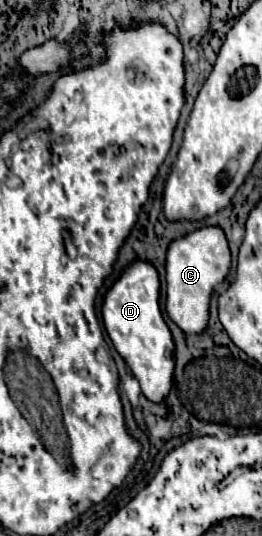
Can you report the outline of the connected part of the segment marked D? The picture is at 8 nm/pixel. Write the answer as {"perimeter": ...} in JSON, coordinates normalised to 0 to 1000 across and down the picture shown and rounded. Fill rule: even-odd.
{"perimeter":[[[508,487],[408,539],[385,569],[393,606],[454,662],[477,670],[538,729],[576,748],[615,748],[653,726],[660,703],[660,632],[607,576],[607,513],[569,487]]]}

